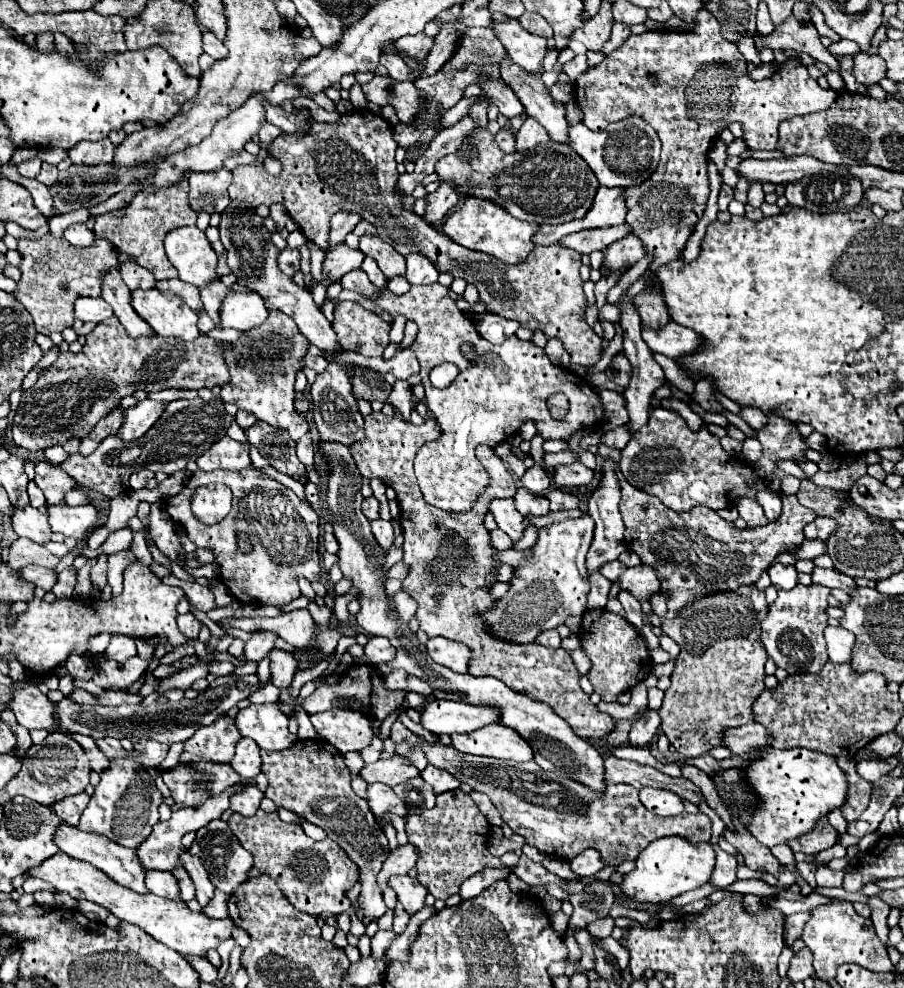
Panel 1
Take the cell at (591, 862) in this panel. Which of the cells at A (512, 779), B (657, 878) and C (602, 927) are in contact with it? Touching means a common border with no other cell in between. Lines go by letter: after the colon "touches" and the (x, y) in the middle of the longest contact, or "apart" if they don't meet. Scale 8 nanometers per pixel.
A: touches (589, 848)
B: apart
C: apart

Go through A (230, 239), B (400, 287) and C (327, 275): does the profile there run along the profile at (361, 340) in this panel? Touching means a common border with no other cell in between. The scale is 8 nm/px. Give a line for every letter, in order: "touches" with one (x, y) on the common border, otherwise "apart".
A: touches (337, 338)
B: apart
C: apart

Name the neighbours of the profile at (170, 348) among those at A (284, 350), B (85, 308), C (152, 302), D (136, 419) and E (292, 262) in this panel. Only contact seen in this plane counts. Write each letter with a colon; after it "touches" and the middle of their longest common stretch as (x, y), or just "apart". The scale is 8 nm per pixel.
A: touches (228, 369)
B: touches (106, 319)
C: touches (178, 338)
D: touches (162, 390)
E: apart

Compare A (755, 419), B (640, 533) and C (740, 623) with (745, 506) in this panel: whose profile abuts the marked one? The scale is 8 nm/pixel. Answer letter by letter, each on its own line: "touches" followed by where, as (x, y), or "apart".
A: apart
B: touches (757, 526)
C: apart

